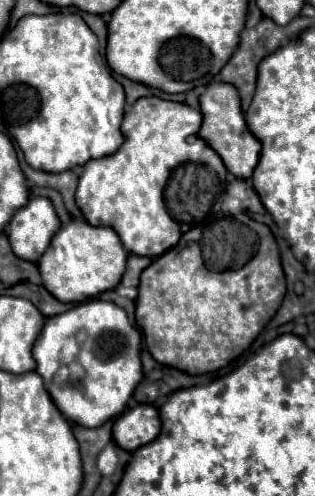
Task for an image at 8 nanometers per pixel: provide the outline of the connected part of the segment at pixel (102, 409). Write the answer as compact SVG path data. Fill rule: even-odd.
M89 299L45 321L45 327L33 345L33 359L37 361L35 371L43 377L45 389L51 393L59 411L73 423L99 427L125 411L129 397L141 383L143 367L139 349L141 331L129 323L125 309L113 301ZM107 331L119 333L119 361L101 361L97 357L95 341Z

